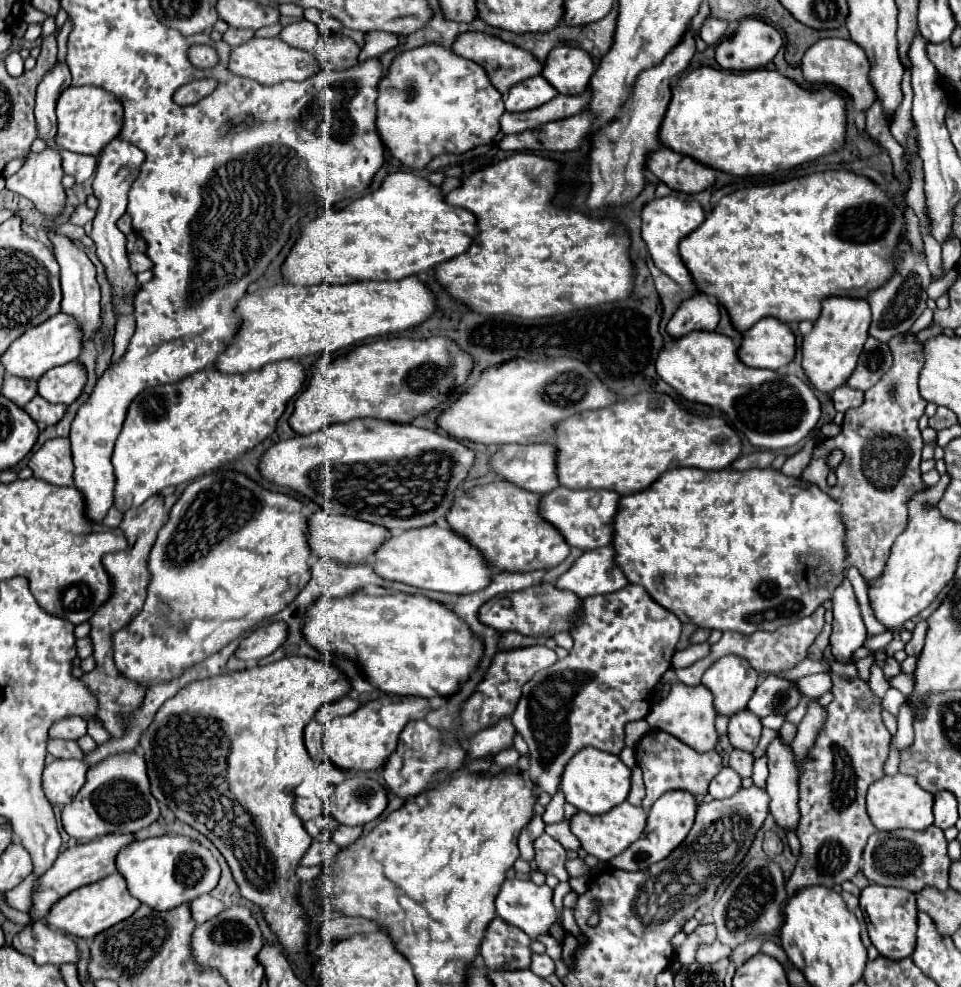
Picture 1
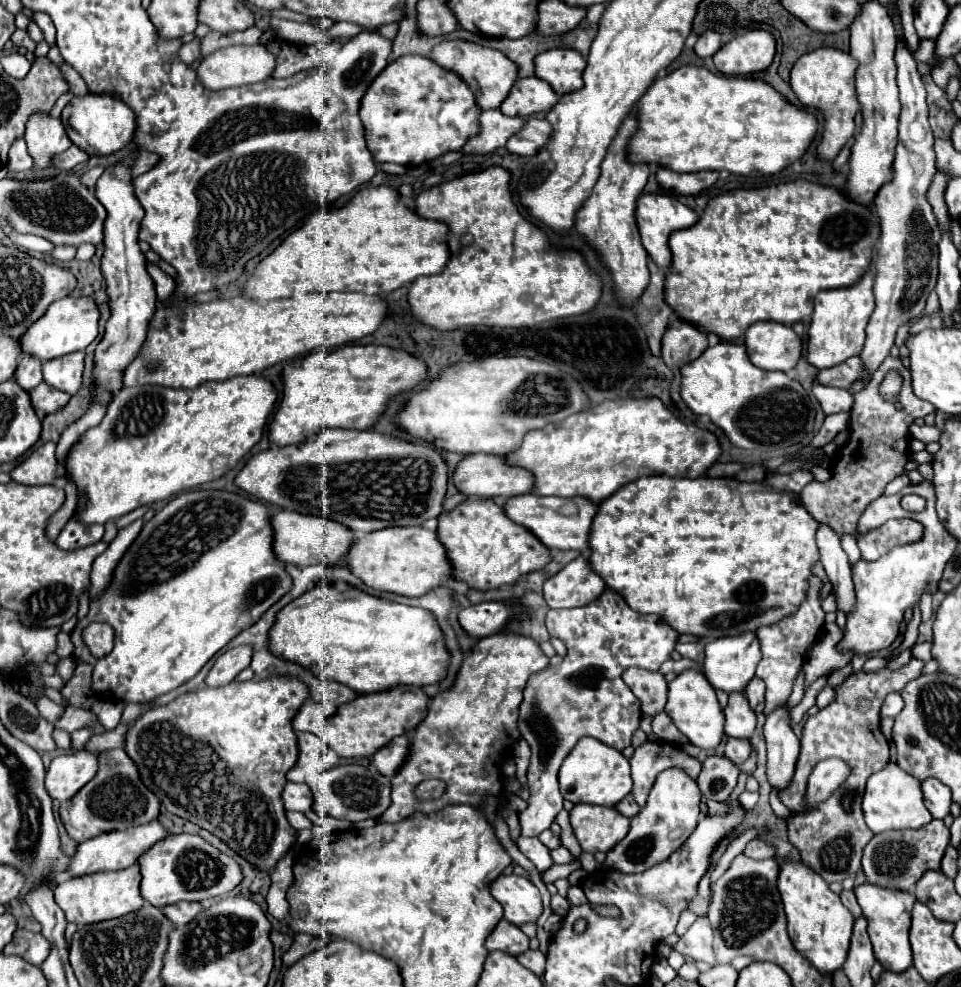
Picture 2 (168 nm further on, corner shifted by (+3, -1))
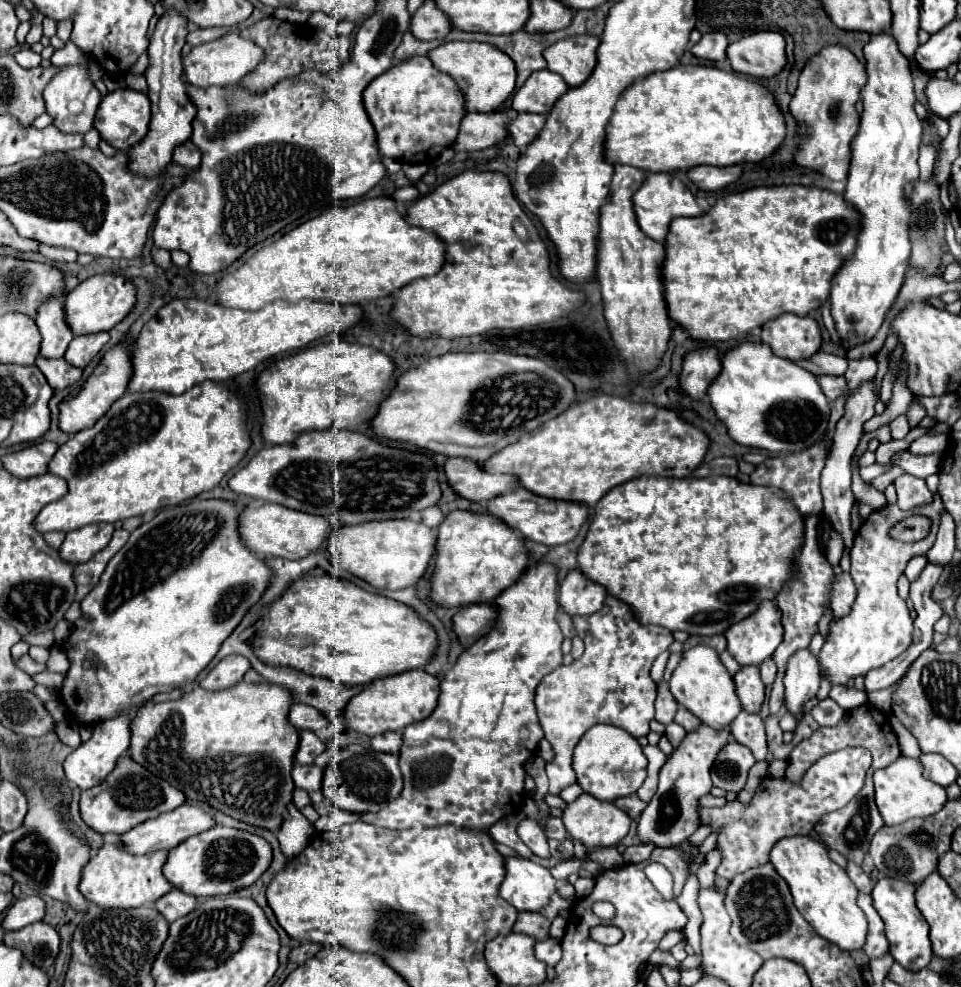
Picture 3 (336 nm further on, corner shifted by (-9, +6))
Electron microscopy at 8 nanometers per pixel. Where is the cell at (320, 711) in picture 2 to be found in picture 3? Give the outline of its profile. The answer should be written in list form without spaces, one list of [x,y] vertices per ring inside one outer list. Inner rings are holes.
[[[294,702],[290,706],[290,714],[288,714],[290,724],[294,724],[298,730],[312,730],[318,732],[324,726],[328,726],[326,718],[322,718],[322,714],[318,714],[318,710],[314,710],[312,706],[306,706],[302,702]]]

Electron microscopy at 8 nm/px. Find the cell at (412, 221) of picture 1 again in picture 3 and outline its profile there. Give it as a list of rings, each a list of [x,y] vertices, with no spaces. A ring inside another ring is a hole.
[[[388,196],[366,198],[349,206],[330,206],[320,216],[296,226],[280,240],[258,250],[236,272],[218,282],[218,304],[258,310],[274,300],[304,298],[358,304],[400,290],[416,278],[438,274],[446,246],[420,226],[410,226]]]

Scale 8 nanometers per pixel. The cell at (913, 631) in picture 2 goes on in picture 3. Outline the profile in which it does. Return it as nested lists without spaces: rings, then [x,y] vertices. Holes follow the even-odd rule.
[[[914,556],[910,562],[908,562],[908,566],[906,566],[906,578],[910,580],[910,582],[914,582],[914,580],[918,580],[918,574],[922,574],[922,570],[926,568],[926,564],[928,564],[928,558],[926,556]]]

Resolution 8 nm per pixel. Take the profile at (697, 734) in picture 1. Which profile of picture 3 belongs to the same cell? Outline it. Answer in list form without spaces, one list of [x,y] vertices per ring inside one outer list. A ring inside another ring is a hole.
[[[694,646],[684,652],[684,660],[678,664],[678,668],[672,672],[670,678],[670,692],[676,698],[680,706],[690,710],[696,718],[700,718],[704,724],[712,726],[714,730],[724,730],[730,726],[730,722],[738,716],[740,702],[734,692],[734,680],[728,674],[728,670],[722,666],[716,650],[708,646]]]

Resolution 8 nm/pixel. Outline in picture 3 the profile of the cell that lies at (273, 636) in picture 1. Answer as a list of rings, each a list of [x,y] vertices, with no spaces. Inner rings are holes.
[[[230,654],[226,658],[222,658],[218,662],[218,666],[214,666],[210,670],[210,674],[200,682],[200,686],[206,688],[206,690],[230,688],[230,686],[234,686],[242,680],[242,676],[246,674],[248,668],[250,668],[248,658],[244,658],[240,654]]]

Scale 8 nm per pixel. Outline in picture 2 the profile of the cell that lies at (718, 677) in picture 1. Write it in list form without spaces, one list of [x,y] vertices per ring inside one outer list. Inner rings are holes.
[[[752,631],[734,635],[734,637],[722,637],[718,641],[708,641],[706,643],[704,675],[708,677],[708,681],[714,689],[722,689],[726,693],[744,691],[748,681],[754,677],[754,671],[756,671],[756,665],[758,665],[760,657],[762,657],[760,643],[758,643],[756,633],[752,633]]]

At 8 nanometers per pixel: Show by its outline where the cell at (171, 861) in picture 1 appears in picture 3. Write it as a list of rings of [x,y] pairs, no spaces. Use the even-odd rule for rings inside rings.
[[[214,826],[206,832],[190,836],[188,840],[172,848],[168,852],[168,860],[162,872],[166,880],[172,884],[172,888],[182,890],[190,896],[220,896],[238,892],[254,884],[260,878],[260,874],[270,866],[270,860],[272,850],[264,838],[258,838],[244,830]]]

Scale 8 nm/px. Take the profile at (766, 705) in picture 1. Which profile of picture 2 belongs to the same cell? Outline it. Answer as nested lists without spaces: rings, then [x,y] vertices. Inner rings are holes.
[[[754,677],[754,679],[746,685],[746,689],[744,689],[744,693],[746,693],[746,697],[750,699],[750,705],[752,705],[752,709],[754,709],[756,713],[762,713],[764,691],[766,691],[766,685],[764,685],[764,681],[758,679],[758,677]]]

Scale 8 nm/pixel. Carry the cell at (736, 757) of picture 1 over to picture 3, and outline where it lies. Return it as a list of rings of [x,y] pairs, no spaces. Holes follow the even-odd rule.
[[[740,712],[734,722],[730,724],[732,738],[744,746],[748,746],[754,754],[756,760],[766,758],[766,732],[764,732],[764,722],[758,714],[746,714]]]

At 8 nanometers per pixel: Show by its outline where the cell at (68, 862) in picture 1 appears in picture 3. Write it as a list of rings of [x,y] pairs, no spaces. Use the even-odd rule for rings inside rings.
[[[180,806],[172,812],[166,812],[158,818],[152,818],[150,822],[142,822],[138,826],[134,826],[134,830],[128,830],[124,836],[118,836],[118,842],[122,844],[122,848],[134,856],[142,856],[142,854],[148,854],[152,850],[170,850],[174,846],[178,846],[180,842],[184,842],[186,838],[194,836],[194,834],[200,834],[208,828],[214,826],[214,820],[202,812],[200,808],[196,806]]]

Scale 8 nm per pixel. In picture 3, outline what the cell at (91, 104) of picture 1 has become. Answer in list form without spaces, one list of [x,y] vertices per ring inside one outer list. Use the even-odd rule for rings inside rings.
[[[122,88],[122,90],[108,92],[102,98],[102,102],[98,106],[98,112],[96,112],[96,118],[94,118],[94,128],[100,132],[102,140],[106,140],[116,150],[126,152],[132,144],[140,142],[146,136],[148,122],[150,122],[150,100],[148,100],[148,94]]]

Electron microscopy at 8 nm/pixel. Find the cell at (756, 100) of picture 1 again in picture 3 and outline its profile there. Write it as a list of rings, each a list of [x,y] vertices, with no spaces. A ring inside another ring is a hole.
[[[680,64],[676,68],[670,68],[666,72],[650,74],[640,82],[634,82],[618,100],[614,116],[610,118],[610,124],[606,128],[606,160],[612,164],[628,164],[646,172],[670,172],[670,170],[686,170],[692,166],[700,164],[712,164],[712,166],[732,166],[732,164],[742,164],[742,162],[762,162],[764,158],[772,156],[780,144],[786,138],[786,118],[782,110],[778,110],[778,104],[774,102],[774,94],[768,92],[766,86],[748,80],[746,76],[740,76],[736,72],[724,72],[716,66],[706,66],[706,64]]]

